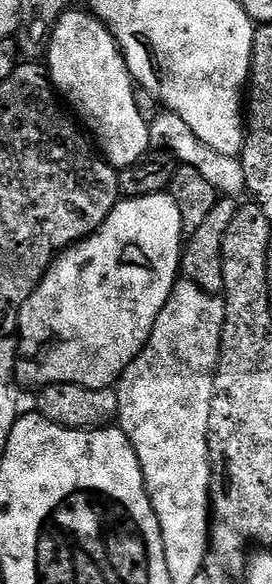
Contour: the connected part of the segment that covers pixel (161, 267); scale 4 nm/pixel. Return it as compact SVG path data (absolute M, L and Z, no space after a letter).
M140 193L137 199L121 198L116 204L116 208L106 217L102 226L86 239L81 239L79 243L68 248L53 262L44 274L44 279L36 287L36 291L22 305L20 310L20 325L18 328L18 358L16 360L16 377L22 384L33 383L36 389L46 387L50 383L77 383L90 389L102 389L112 387L119 380L130 364L139 357L141 349L148 343L150 333L156 324L158 313L166 305L170 293L174 289L176 280L181 274L182 248L186 243L186 234L183 231L182 213L172 194L163 193Z

